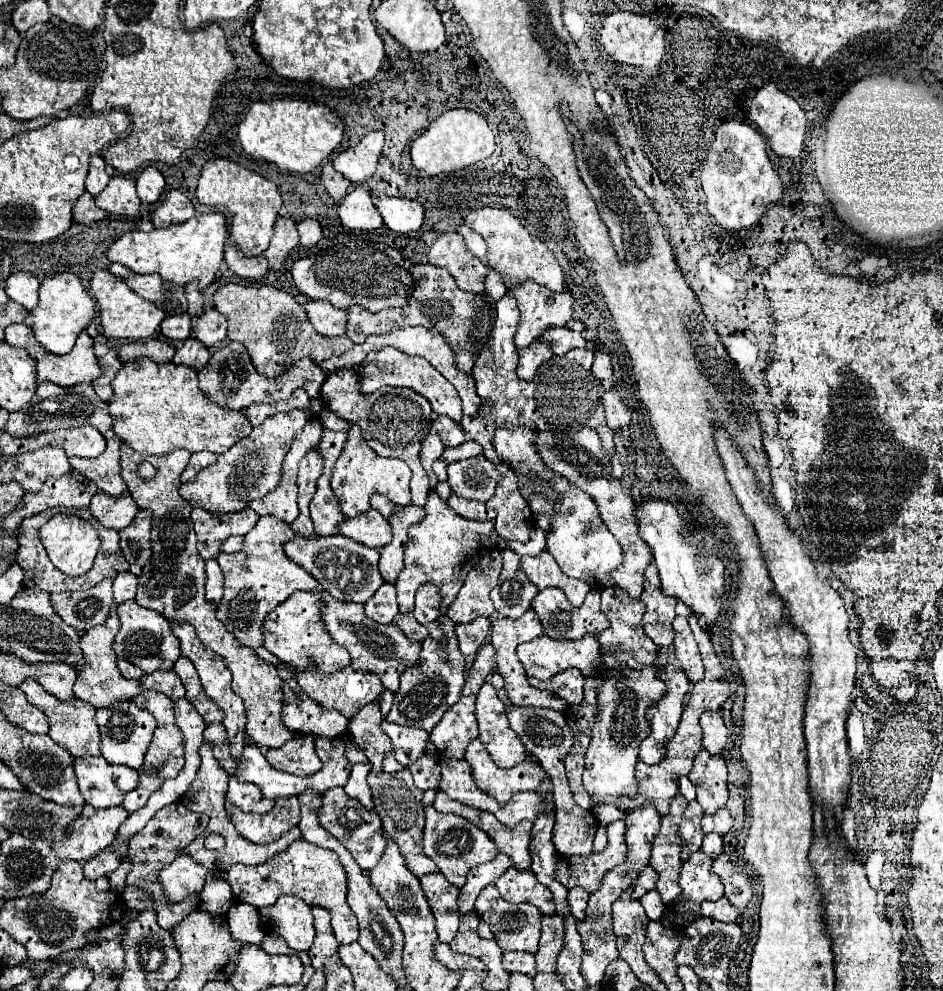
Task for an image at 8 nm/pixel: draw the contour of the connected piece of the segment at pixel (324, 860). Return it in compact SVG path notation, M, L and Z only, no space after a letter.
M304 839L294 841L284 853L272 857L268 863L262 865L232 865L226 873L226 881L232 887L232 893L238 901L250 903L256 909L274 905L280 895L296 895L302 897L310 907L320 905L326 907L332 915L332 929L338 943L348 945L354 943L358 937L356 917L352 917L352 909L346 903L346 871L342 869L338 855L330 849L322 849L314 843Z

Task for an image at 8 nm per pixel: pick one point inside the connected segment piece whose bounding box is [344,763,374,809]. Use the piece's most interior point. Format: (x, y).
(357, 787)

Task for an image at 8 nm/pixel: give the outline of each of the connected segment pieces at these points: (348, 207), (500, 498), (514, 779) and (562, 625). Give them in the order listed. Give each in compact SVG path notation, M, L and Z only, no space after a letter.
M354 187L340 203L340 221L346 229L378 229L382 227L382 217L372 205L370 193L364 187Z
M502 463L498 465L498 469L502 473L500 485L496 487L494 497L486 503L498 513L496 533L508 541L526 543L530 539L532 529L536 527L534 513L530 511L526 499L520 497L516 475Z
M480 739L468 743L464 759L470 763L476 785L502 805L518 791L538 791L546 781L546 771L536 761L522 761L514 769L496 767Z
M546 587L546 589L542 589L534 597L532 609L540 617L540 623L544 627L544 633L548 637L552 637L552 639L580 639L580 637L584 637L584 633L598 635L598 633L602 633L608 627L608 619L606 619L606 615L600 609L600 591L598 589L592 589L586 595L586 599L584 599L584 603L580 607L574 607L566 599L564 591L556 589L556 587Z

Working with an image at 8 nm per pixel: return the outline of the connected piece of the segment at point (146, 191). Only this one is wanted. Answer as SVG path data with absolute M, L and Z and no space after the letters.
M152 165L142 169L136 179L136 189L138 189L138 197L142 203L156 203L164 191L162 173Z

